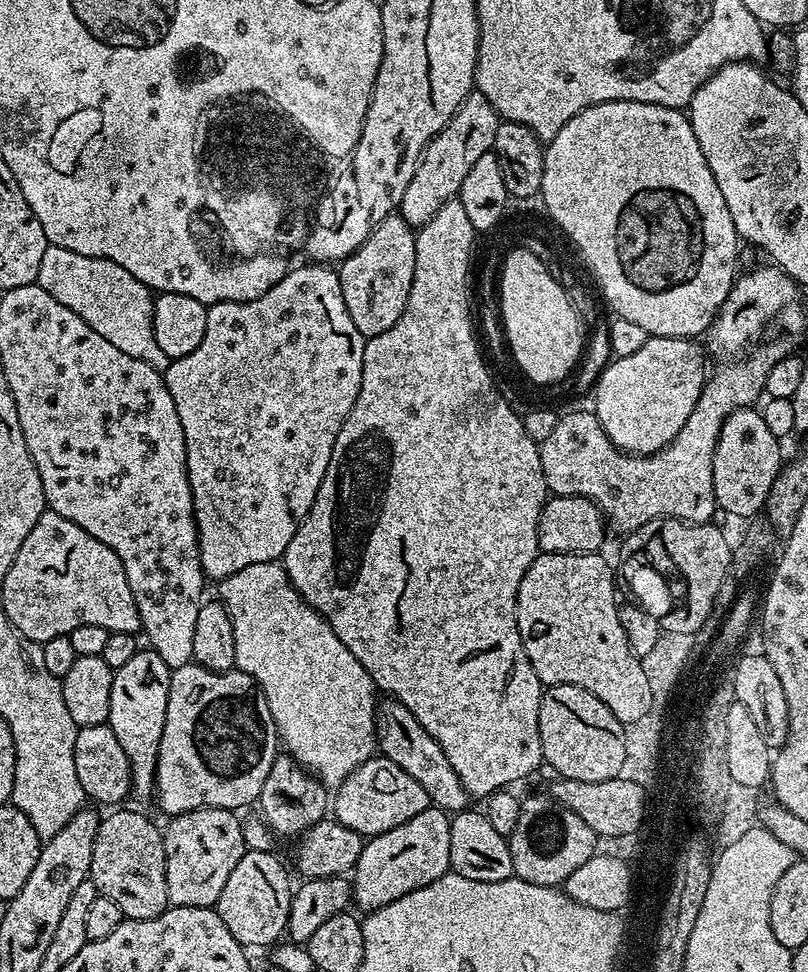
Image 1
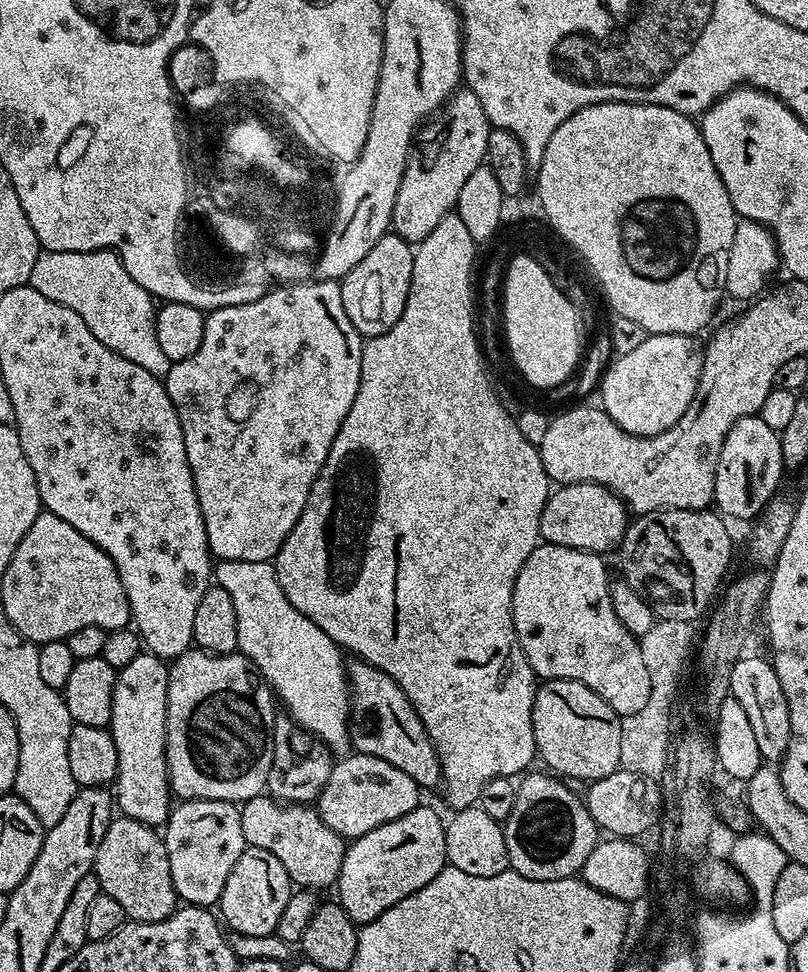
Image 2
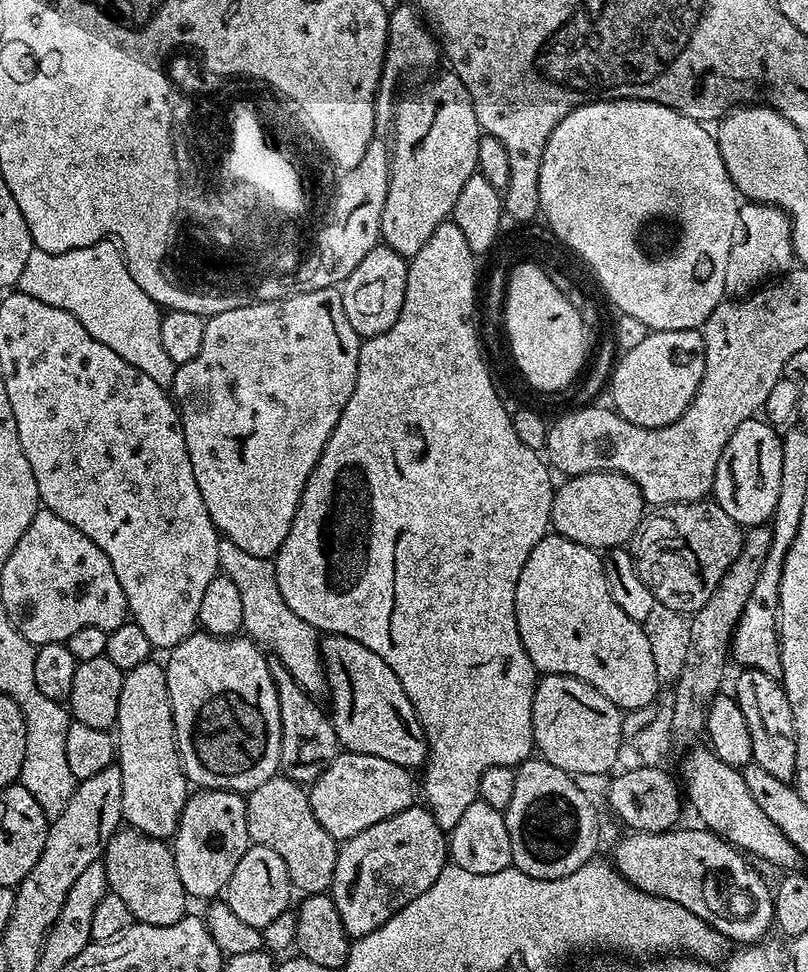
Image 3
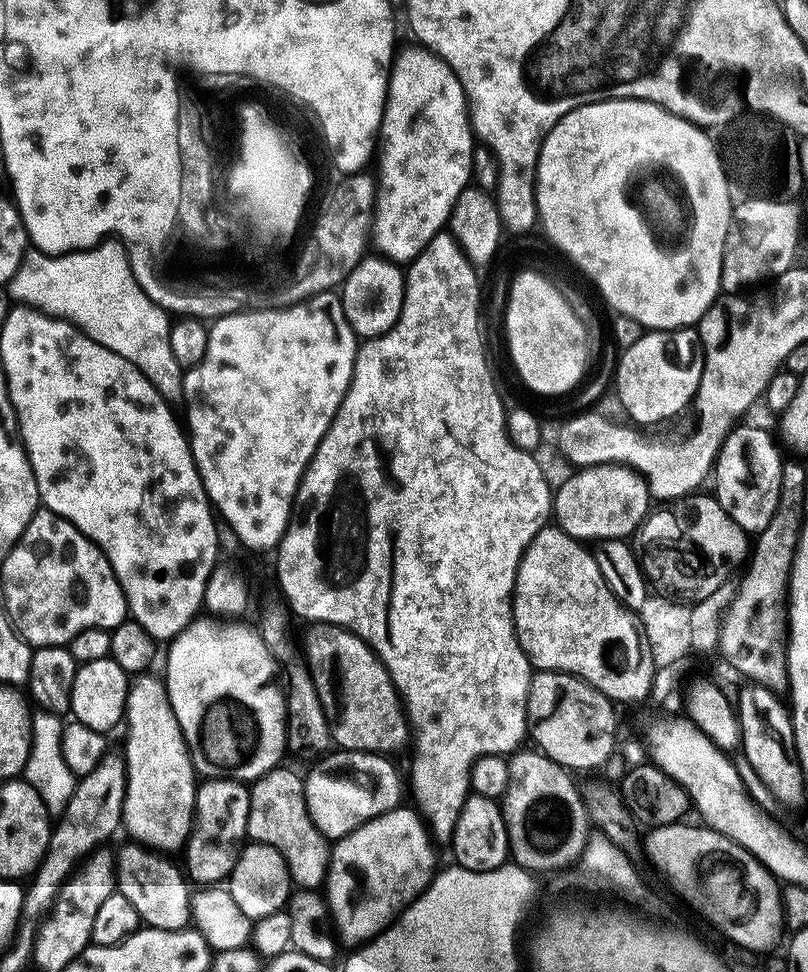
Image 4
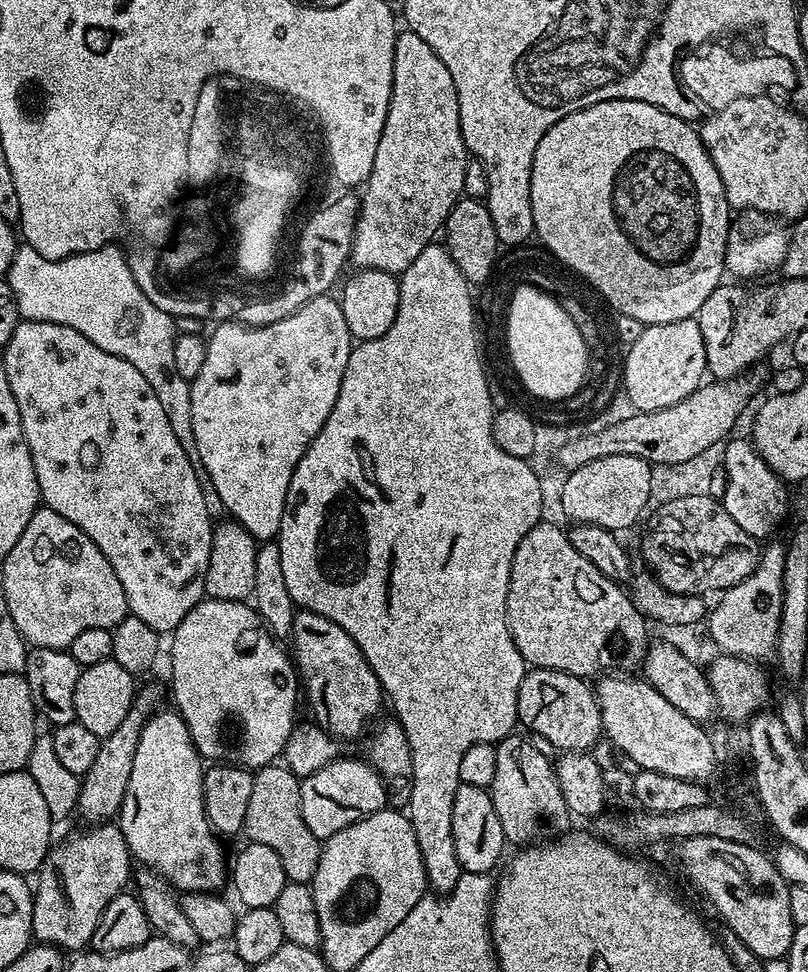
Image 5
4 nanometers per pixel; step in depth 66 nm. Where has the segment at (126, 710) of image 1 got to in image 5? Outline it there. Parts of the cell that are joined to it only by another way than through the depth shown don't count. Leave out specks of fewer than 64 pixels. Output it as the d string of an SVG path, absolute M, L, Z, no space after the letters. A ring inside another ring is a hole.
M157 711L148 717L138 738L138 750L134 750L134 770L130 770L130 782L118 813L118 827L133 861L137 865L144 864L140 866L151 870L161 881L184 894L215 893L220 890L216 888L226 884L226 860L224 864L221 841L208 824L204 809L205 771L202 757L192 745L188 727L179 712Z

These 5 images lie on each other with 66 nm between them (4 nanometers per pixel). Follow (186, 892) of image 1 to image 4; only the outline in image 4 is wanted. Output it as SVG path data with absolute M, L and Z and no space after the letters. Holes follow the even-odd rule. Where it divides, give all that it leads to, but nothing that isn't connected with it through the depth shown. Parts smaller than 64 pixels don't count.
M204 778L196 785L196 815L194 829L186 845L188 851L188 868L186 876L193 885L211 886L227 881L234 870L234 862L240 856L240 849L248 840L248 819L250 818L250 788L242 780L223 778Z

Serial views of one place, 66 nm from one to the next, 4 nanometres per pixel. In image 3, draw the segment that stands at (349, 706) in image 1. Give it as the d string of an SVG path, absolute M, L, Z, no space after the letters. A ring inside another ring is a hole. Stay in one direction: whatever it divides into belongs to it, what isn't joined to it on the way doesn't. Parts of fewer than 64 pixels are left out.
M221 539L218 546L220 559L219 571L233 580L242 594L242 618L244 619L243 631L255 643L259 644L265 653L277 656L284 663L284 668L297 680L299 687L309 694L323 689L326 684L324 665L320 655L320 640L317 629L313 628L282 598L276 581L276 565L271 559L246 554L234 542ZM249 632L249 633L248 633ZM273 652L273 653L272 653Z

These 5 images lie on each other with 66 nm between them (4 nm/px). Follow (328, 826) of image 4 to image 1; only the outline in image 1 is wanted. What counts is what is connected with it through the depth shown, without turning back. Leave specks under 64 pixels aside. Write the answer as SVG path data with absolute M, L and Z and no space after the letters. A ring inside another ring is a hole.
M376 754L362 762L335 789L330 812L342 826L350 826L359 836L371 838L402 826L402 822L410 822L414 814L422 814L429 806L426 791L414 778L387 757Z

